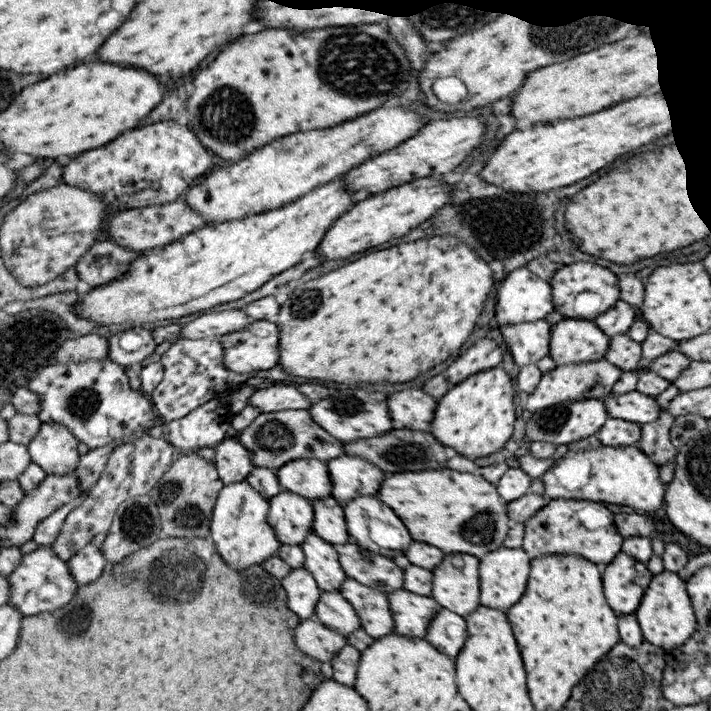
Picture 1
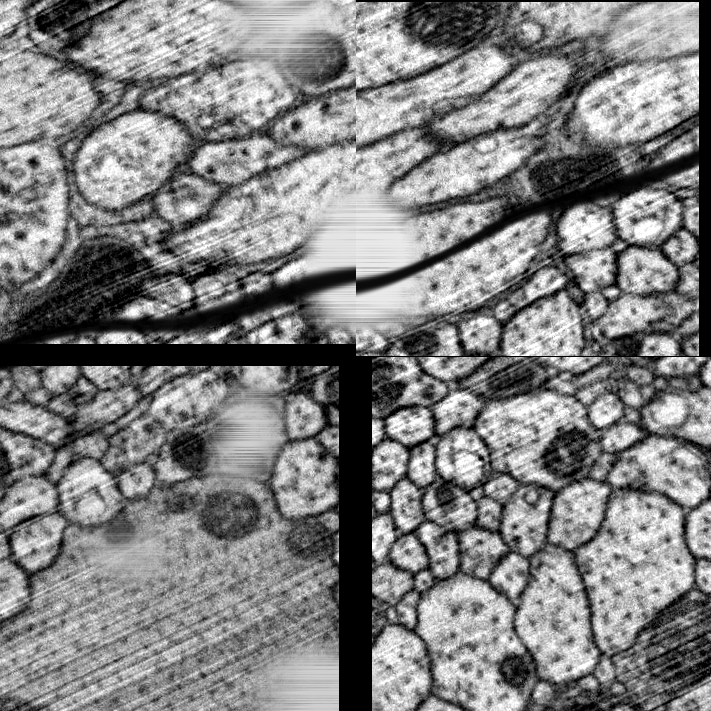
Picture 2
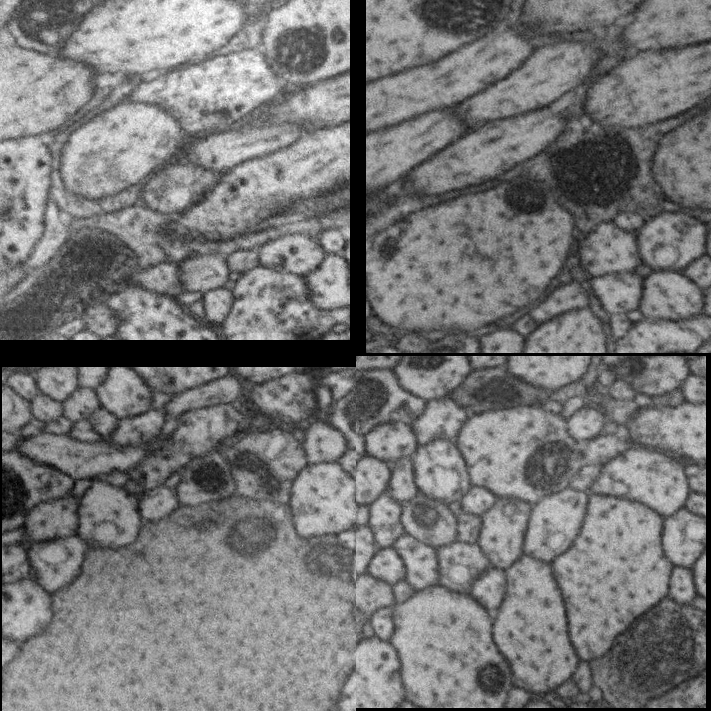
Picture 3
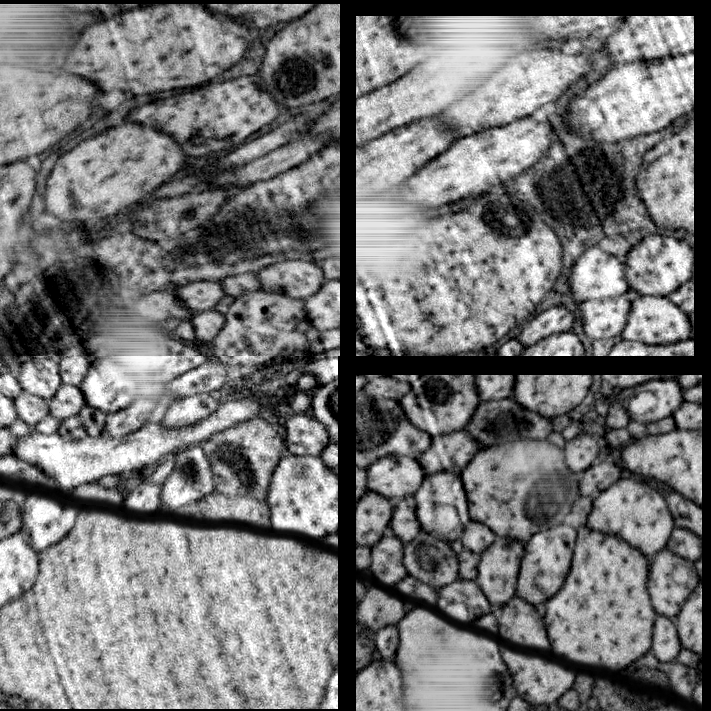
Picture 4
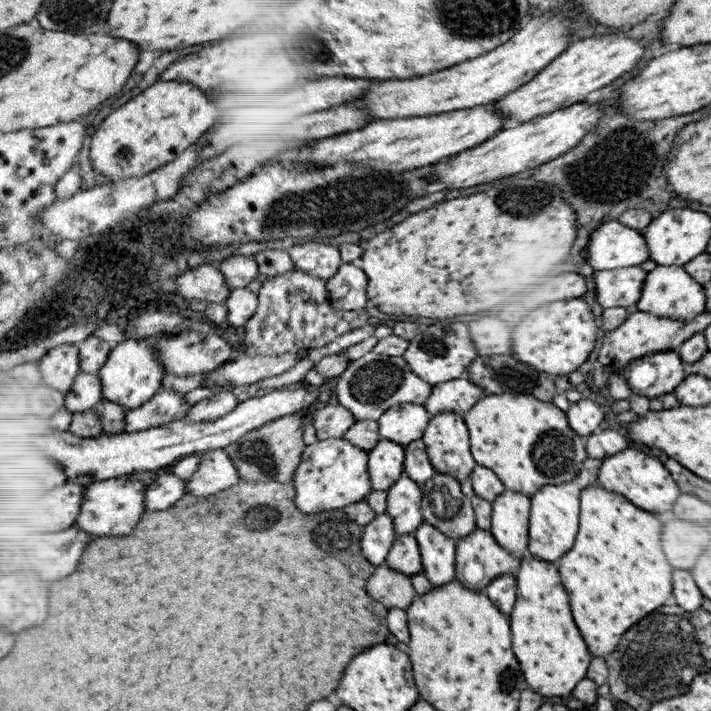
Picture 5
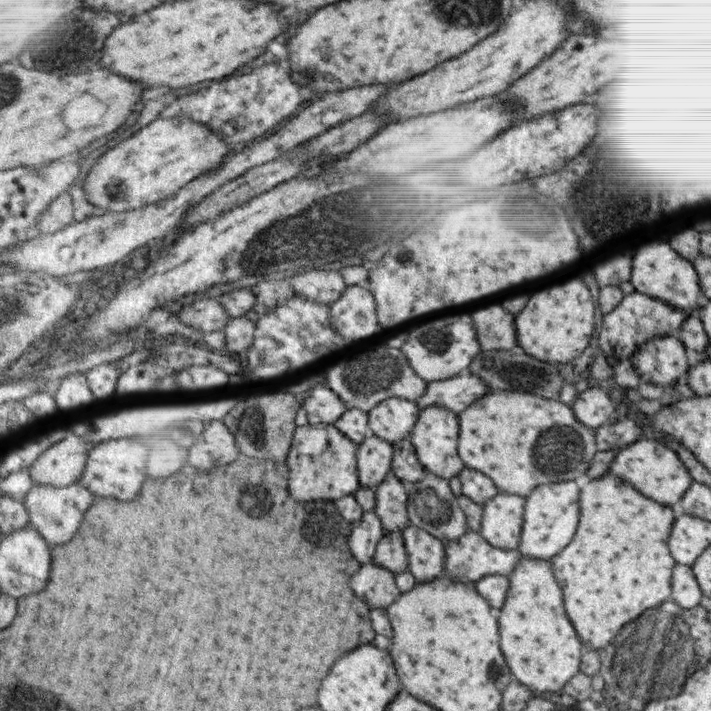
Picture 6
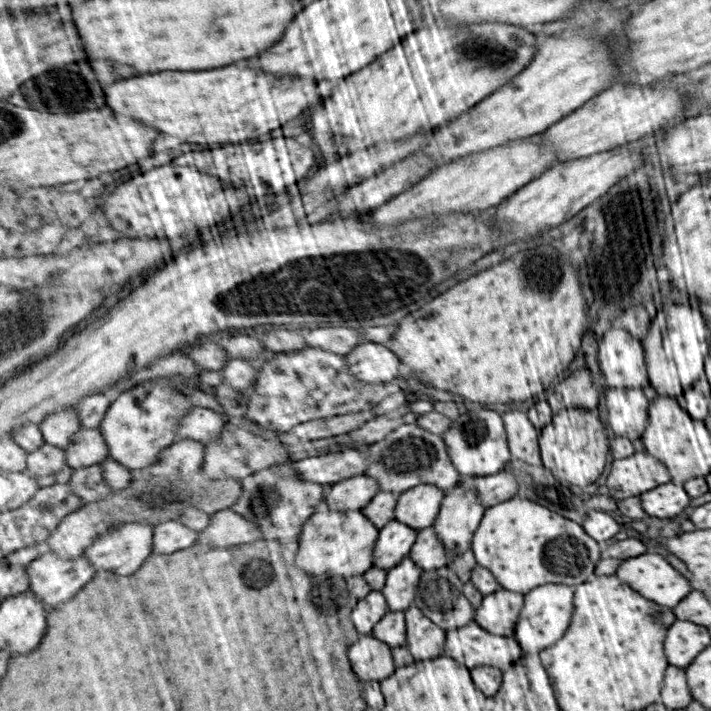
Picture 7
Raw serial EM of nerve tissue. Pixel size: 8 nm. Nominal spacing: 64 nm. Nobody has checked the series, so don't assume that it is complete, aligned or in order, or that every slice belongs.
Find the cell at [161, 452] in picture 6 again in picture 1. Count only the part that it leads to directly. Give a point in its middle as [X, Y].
[90, 565]

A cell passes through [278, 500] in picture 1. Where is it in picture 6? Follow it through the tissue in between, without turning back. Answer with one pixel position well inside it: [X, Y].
[376, 457]

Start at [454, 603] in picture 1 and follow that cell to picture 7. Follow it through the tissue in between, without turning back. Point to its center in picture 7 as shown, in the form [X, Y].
[500, 612]

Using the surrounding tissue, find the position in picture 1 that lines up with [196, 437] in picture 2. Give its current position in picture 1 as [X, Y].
[142, 505]

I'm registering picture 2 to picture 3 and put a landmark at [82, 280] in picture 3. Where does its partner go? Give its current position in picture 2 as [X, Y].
[99, 288]

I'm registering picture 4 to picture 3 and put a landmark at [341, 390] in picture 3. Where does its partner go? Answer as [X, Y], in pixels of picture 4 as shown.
[323, 381]

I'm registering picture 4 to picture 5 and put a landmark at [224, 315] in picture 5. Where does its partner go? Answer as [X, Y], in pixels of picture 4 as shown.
[194, 331]

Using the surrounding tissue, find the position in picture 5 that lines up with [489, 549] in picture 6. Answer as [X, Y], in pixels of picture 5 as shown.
[499, 549]

